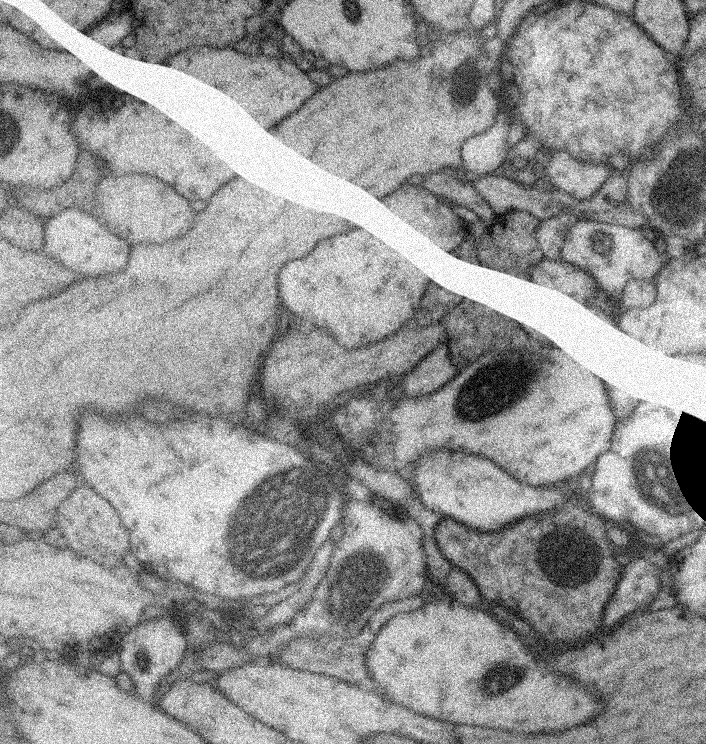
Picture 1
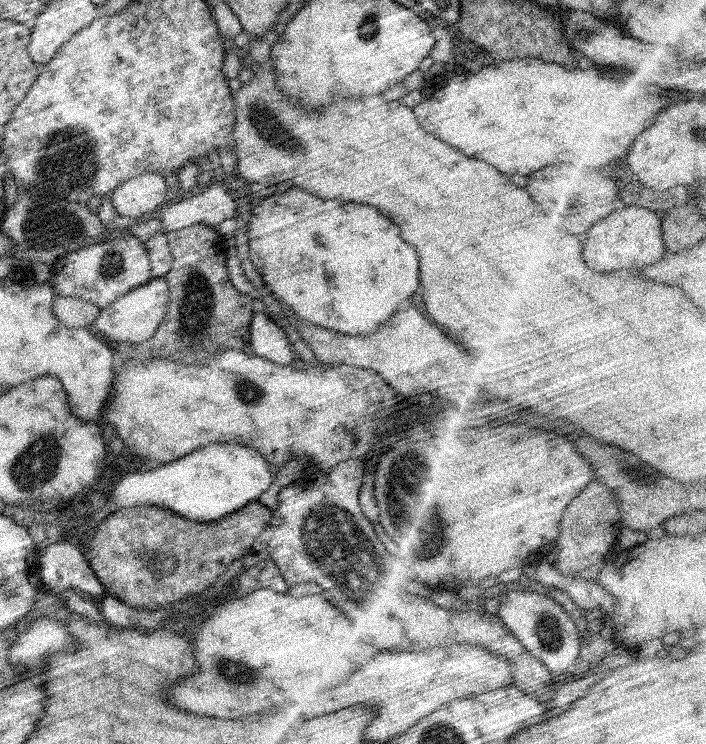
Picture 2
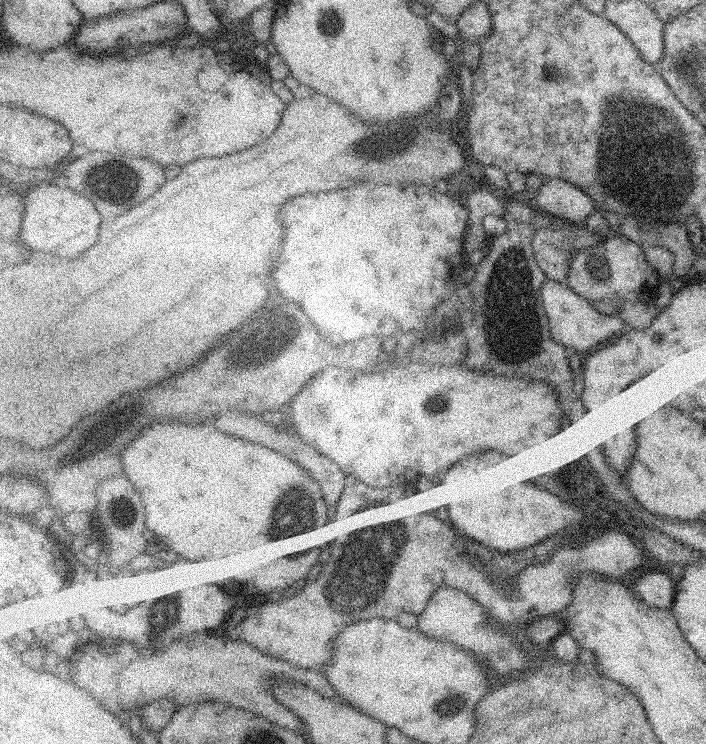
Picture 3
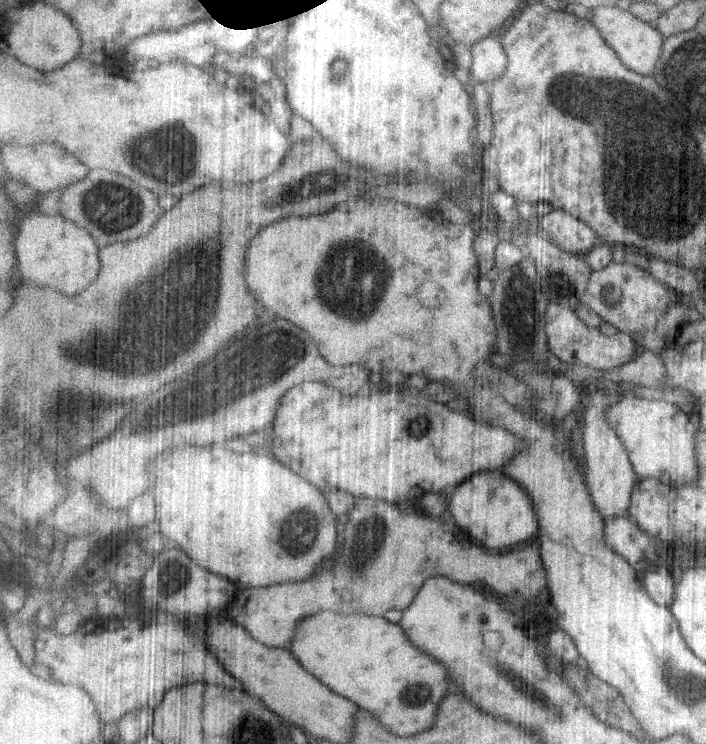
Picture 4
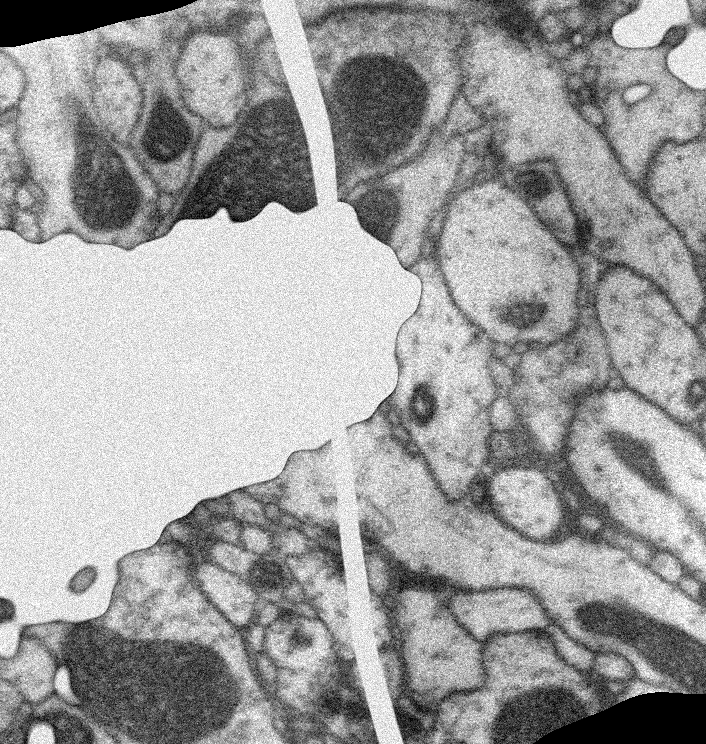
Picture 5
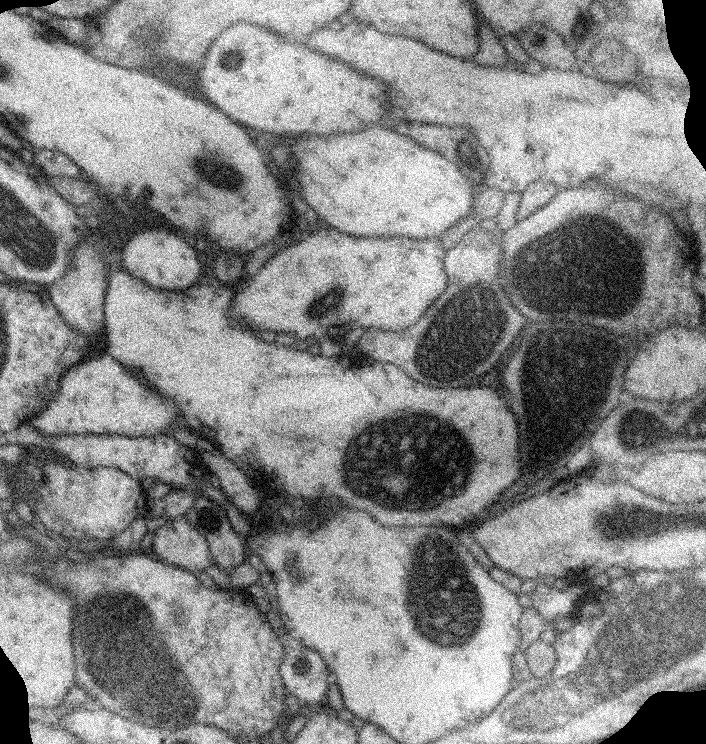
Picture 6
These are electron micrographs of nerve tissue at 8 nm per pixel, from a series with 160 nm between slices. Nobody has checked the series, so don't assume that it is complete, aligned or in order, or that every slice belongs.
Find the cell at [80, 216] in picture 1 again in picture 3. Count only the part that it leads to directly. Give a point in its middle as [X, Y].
[58, 221]

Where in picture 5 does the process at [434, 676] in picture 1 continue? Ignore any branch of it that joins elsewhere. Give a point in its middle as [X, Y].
[657, 356]

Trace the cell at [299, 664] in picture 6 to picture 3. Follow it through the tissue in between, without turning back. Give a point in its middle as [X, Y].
[478, 24]

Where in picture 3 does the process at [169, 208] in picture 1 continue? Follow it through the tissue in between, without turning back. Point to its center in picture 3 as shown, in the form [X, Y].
[124, 181]

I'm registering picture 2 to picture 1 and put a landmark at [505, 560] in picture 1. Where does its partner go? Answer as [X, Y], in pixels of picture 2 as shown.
[195, 540]

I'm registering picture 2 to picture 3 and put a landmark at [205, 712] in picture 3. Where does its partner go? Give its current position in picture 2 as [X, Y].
[502, 705]

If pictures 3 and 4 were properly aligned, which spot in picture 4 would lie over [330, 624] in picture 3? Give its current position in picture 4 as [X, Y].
[325, 611]

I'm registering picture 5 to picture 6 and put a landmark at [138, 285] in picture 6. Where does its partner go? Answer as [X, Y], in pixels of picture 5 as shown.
[525, 538]

